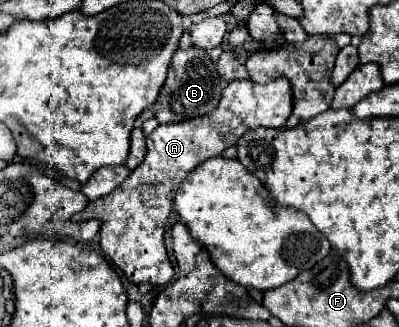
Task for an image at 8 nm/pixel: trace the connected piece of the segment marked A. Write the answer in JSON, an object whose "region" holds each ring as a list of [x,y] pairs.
{"region":[[[279,77],[267,85],[257,85],[253,81],[231,81],[223,89],[217,109],[209,115],[171,125],[159,125],[151,135],[147,135],[145,161],[121,183],[121,187],[97,201],[91,201],[71,221],[101,221],[101,249],[133,285],[167,285],[173,279],[175,271],[165,251],[163,233],[173,207],[173,197],[181,181],[203,161],[221,155],[227,147],[237,145],[243,133],[257,127],[283,129],[291,115],[291,109],[293,95],[287,79]]]}

